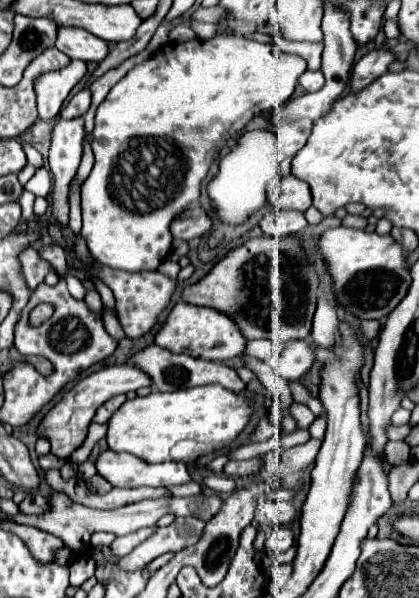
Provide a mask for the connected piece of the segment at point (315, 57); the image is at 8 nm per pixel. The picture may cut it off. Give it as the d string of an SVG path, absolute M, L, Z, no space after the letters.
M274 35L272 42L276 43L286 53L298 53L298 55L302 55L308 61L308 69L310 71L318 71L320 69L320 55L322 55L322 49L324 49L322 43L290 41L290 39L284 39L281 35Z

